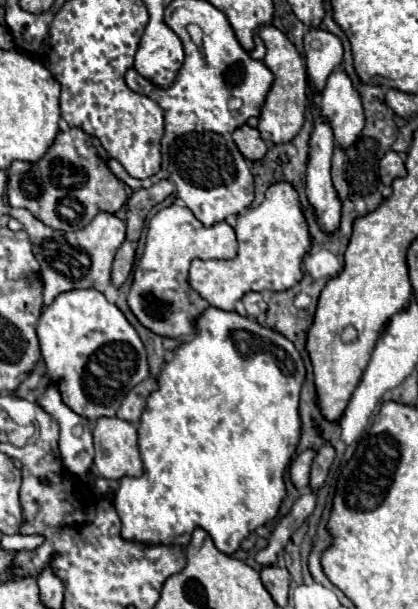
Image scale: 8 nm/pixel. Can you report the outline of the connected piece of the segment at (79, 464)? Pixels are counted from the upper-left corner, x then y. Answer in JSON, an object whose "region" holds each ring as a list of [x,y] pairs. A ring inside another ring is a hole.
{"region":[[[46,386],[42,400],[38,402],[50,416],[54,416],[60,424],[60,454],[66,470],[78,478],[80,482],[88,482],[88,472],[94,460],[92,432],[90,422],[78,414],[74,414],[60,398],[56,386]]]}

